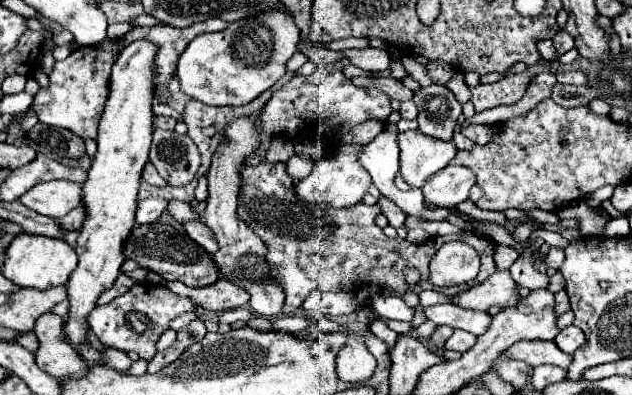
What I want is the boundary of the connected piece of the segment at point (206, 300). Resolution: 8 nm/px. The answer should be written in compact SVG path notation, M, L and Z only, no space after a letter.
M220 278L218 282L214 282L214 286L206 286L202 290L190 290L182 282L166 282L166 288L178 296L190 298L196 306L212 312L240 308L248 302L248 292L228 278Z

